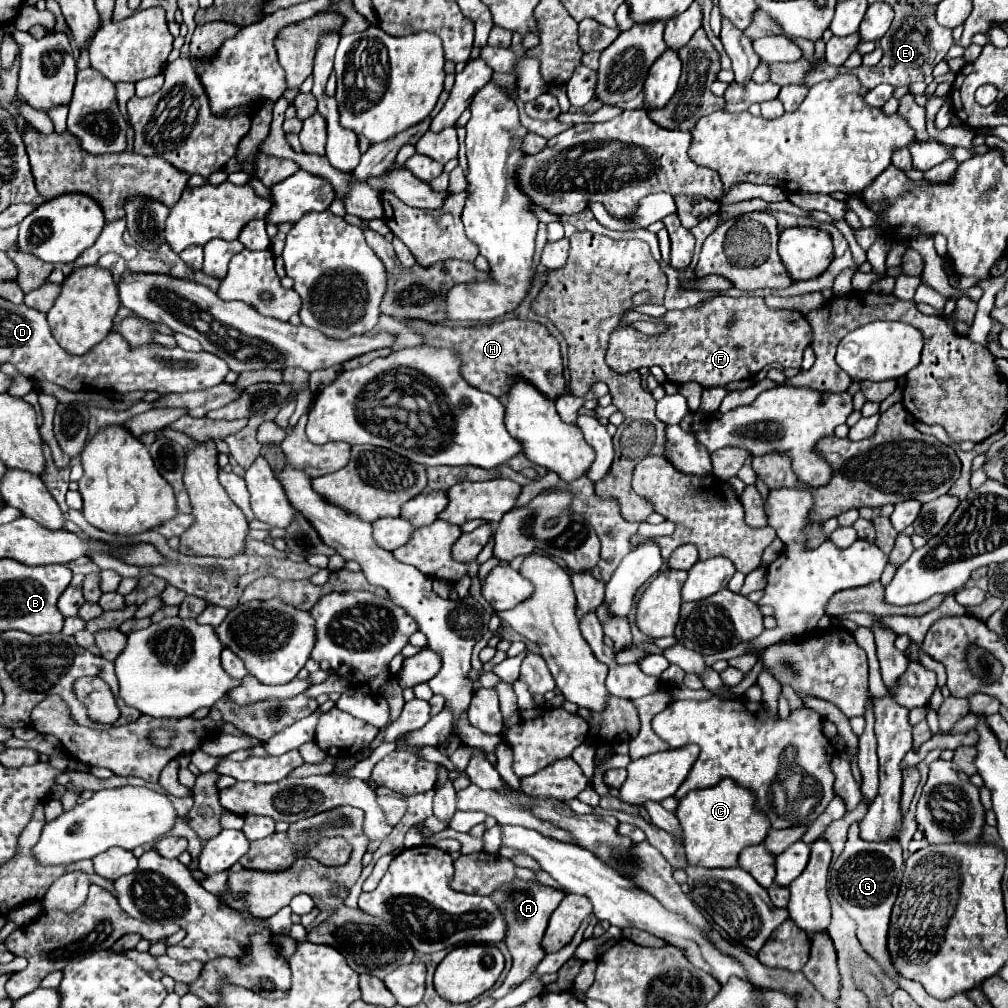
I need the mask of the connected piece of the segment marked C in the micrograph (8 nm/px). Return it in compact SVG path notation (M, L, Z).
M722 779L708 789L690 791L678 803L678 821L684 831L684 853L690 865L734 867L738 855L748 845L760 845L770 829L770 821L756 809L756 795L732 779Z

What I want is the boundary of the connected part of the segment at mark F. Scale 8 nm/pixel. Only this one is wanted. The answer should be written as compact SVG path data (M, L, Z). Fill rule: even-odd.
M720 295L684 311L666 311L658 321L668 323L670 329L658 337L636 331L630 327L634 321L654 321L654 317L626 313L624 323L628 327L622 325L612 333L606 353L606 361L614 371L628 373L658 365L670 383L682 385L696 381L706 389L748 379L772 363L798 369L804 349L812 343L812 329L802 313L792 309L770 309L762 297Z

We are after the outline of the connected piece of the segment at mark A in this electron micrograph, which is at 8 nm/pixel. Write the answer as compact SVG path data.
M514 879L508 885L504 885L500 891L496 891L492 895L492 899L500 905L502 913L504 913L504 917L508 921L508 937L504 941L506 941L508 951L510 951L512 961L514 961L508 977L504 979L504 983L496 991L490 993L492 999L502 999L508 991L512 991L520 983L524 983L534 973L534 969L538 967L538 963L544 959L546 953L544 953L540 941L542 941L544 931L546 931L548 919L550 919L552 911L564 899L564 893L560 893L560 891L556 891L552 887L544 887L544 885L536 885L536 883L530 883L530 881Z

